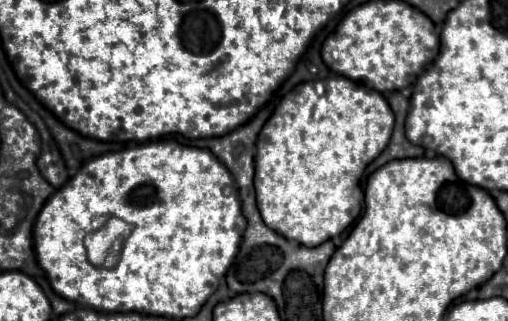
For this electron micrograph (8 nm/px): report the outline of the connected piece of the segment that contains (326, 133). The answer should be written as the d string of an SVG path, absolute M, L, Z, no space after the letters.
M335 75L293 87L263 125L256 144L254 189L257 207L267 227L307 247L317 247L343 233L361 215L364 192L359 183L367 165L389 143L393 123L395 115L385 97L347 77Z

